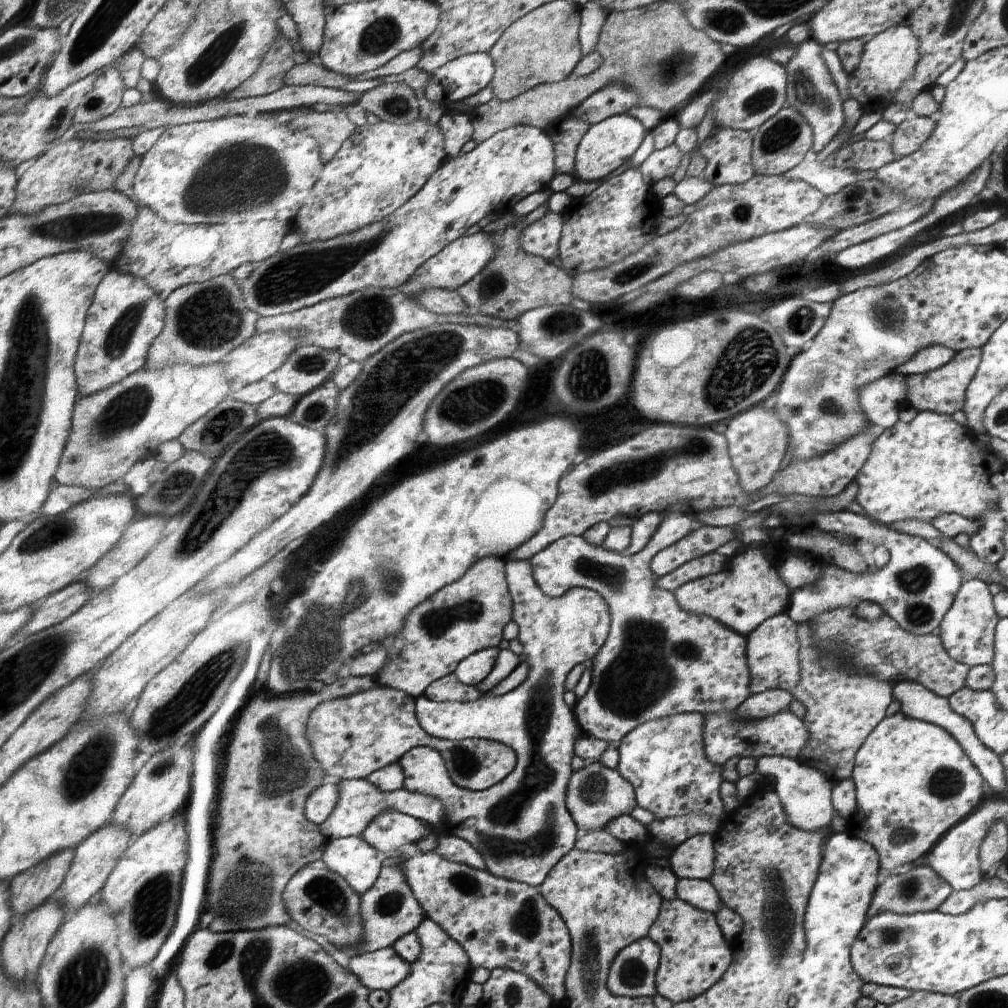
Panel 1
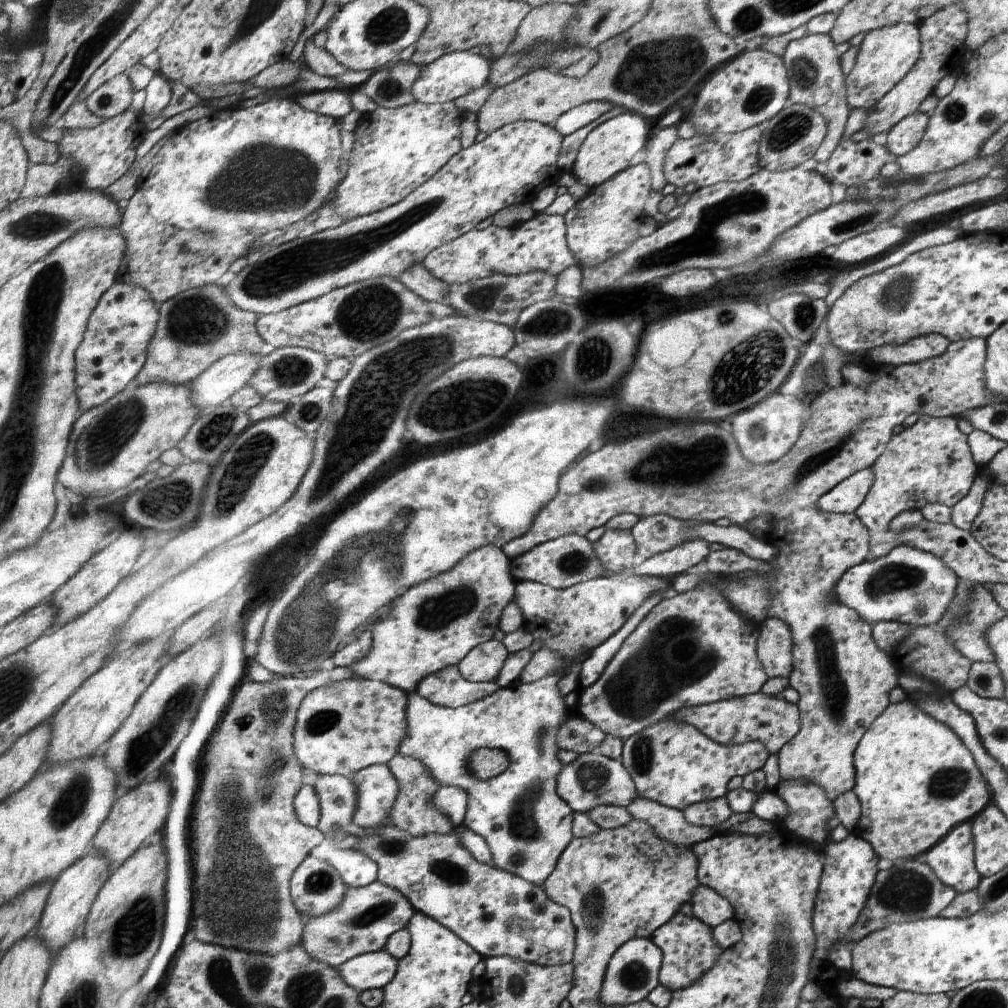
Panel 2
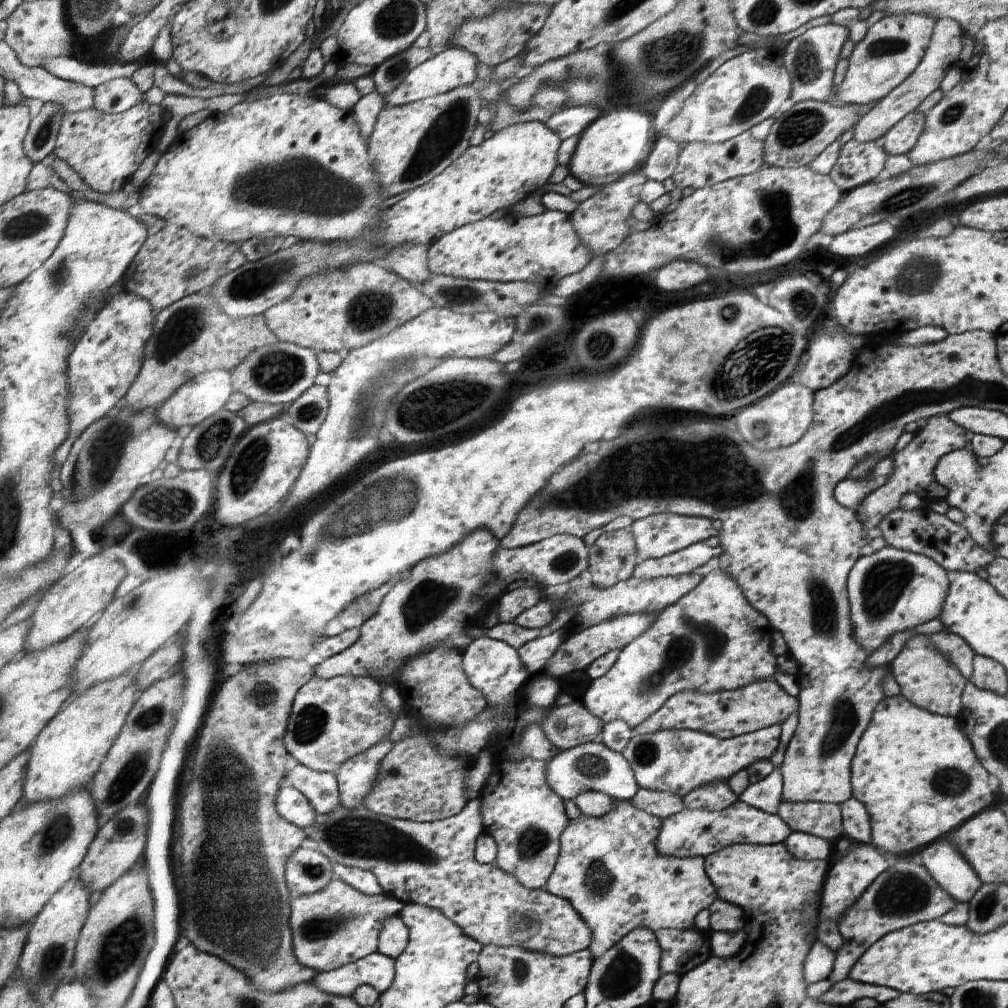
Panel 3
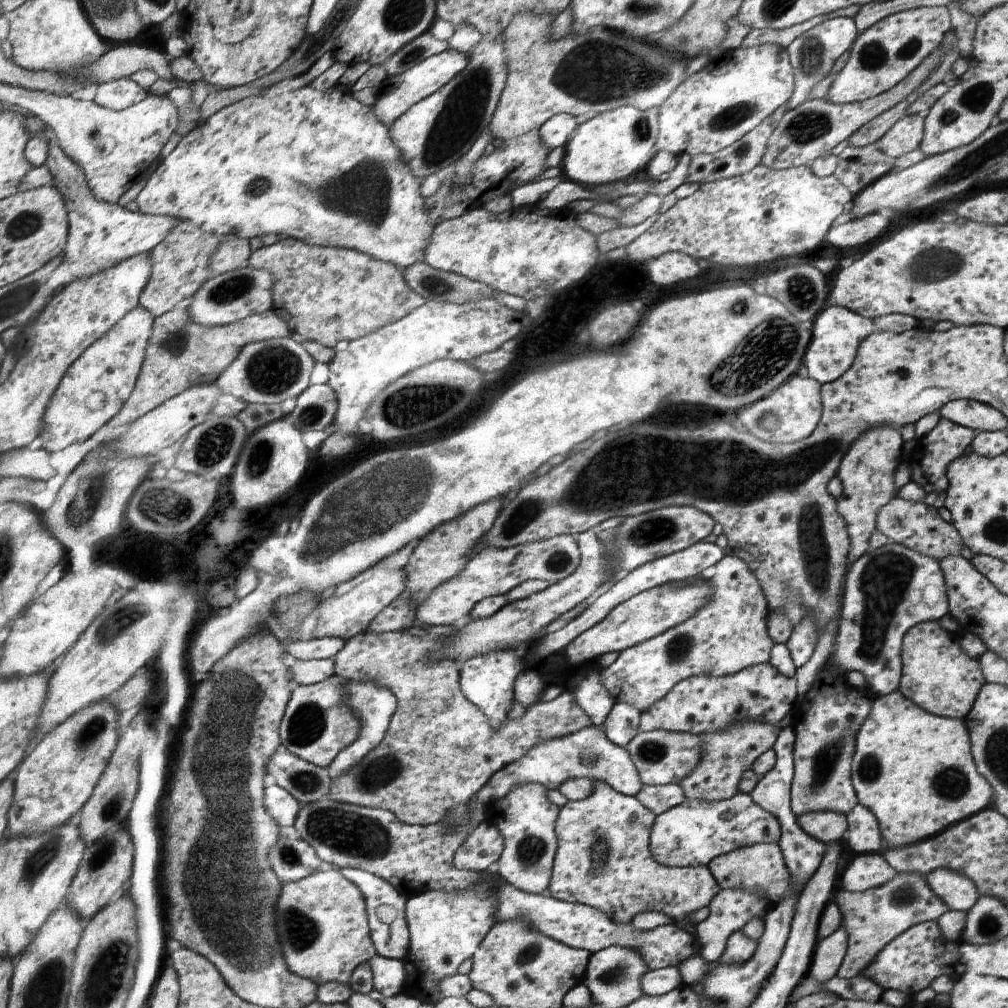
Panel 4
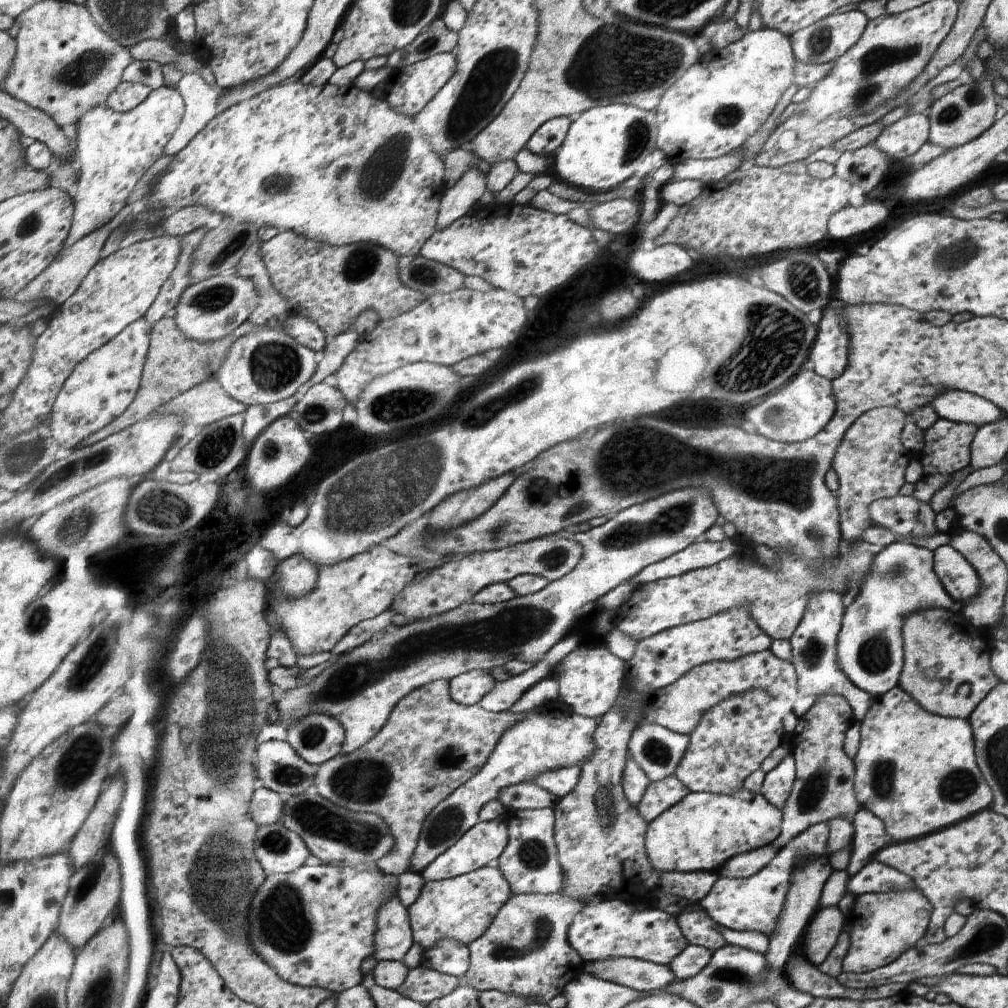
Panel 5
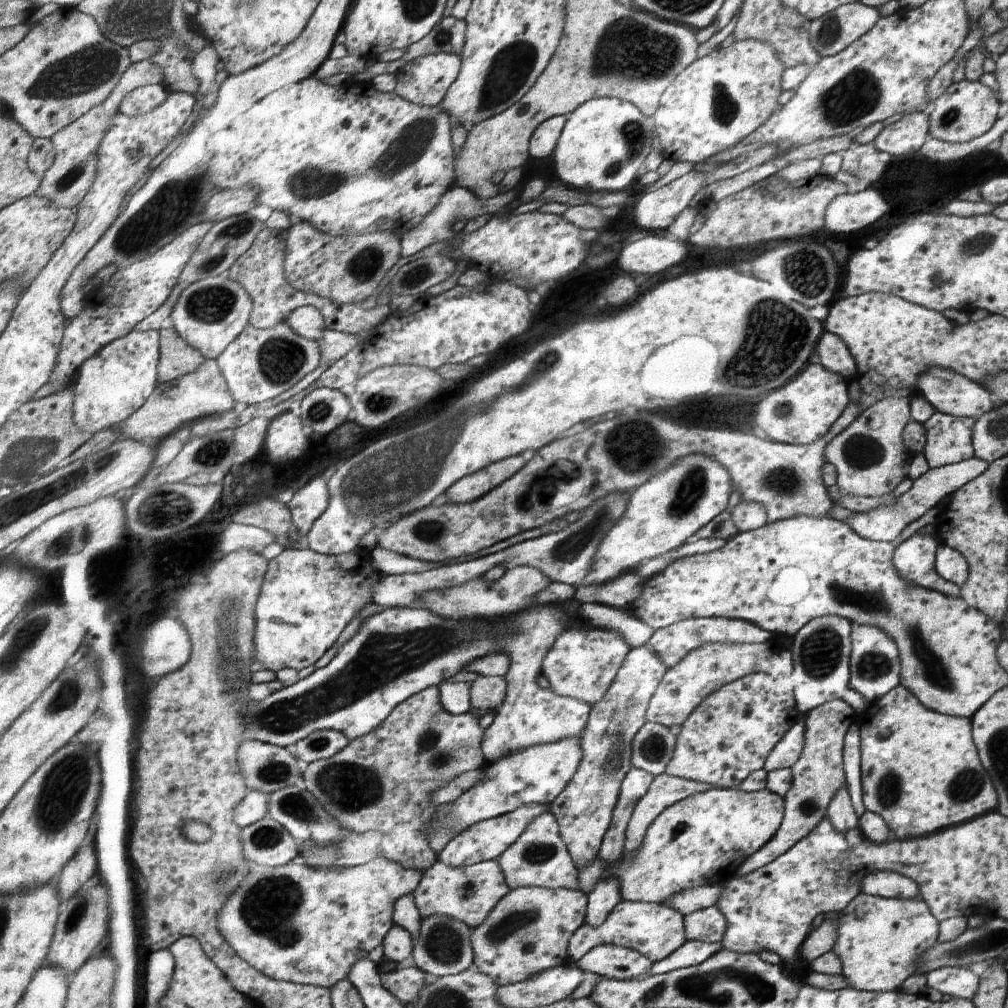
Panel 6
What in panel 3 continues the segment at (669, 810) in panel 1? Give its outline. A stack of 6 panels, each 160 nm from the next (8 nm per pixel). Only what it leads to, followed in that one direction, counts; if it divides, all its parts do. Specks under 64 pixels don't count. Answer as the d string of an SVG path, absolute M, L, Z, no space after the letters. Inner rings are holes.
M781 725L729 739L719 739L717 735L690 729L662 729L635 734L621 753L633 767L640 789L668 791L683 798L698 787L727 782L733 774L748 769L753 762L770 760L779 748L780 738Z

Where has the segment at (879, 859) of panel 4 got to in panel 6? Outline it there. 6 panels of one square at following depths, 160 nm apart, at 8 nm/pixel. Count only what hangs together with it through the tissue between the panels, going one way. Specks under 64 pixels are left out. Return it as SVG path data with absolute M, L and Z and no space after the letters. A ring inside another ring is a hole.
M888 871L870 873L865 876L860 885L860 891L867 895L876 895L887 899L919 897L919 888L916 882L907 876Z

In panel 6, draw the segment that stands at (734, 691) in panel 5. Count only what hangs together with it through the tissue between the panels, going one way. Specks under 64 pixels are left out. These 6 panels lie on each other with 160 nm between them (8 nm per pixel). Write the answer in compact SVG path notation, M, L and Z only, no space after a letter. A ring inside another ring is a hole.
M775 635L770 641L752 644L708 643L688 654L666 672L664 680L657 686L652 700L649 701L646 720L677 730L688 720L693 710L721 686L754 673L766 673L788 681L792 672L793 656L782 637Z

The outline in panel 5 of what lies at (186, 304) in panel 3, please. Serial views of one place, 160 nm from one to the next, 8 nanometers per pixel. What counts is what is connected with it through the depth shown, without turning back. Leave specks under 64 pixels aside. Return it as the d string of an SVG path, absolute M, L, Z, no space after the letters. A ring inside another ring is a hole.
M173 315L162 317L160 321L156 321L151 325L151 341L141 374L141 383L134 395L134 400L131 400L128 408L118 418L86 437L76 448L100 442L111 434L128 429L135 422L156 414L160 408L179 394L185 393L201 382L215 378L218 369L221 368L226 357L229 356L229 350L232 348L233 342L245 334L258 332L262 328L268 327L248 321L238 329L234 329L229 336L224 337L222 340L202 342L186 338L177 326Z

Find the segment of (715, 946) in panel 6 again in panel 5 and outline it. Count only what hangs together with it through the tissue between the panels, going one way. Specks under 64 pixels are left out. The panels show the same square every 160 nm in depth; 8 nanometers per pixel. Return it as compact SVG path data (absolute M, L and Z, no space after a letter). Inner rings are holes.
M690 945L684 952L678 954L668 965L675 976L675 982L679 983L686 979L695 977L710 962L711 950L698 945Z

